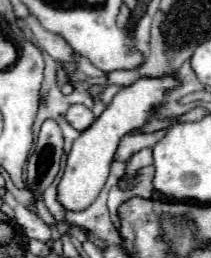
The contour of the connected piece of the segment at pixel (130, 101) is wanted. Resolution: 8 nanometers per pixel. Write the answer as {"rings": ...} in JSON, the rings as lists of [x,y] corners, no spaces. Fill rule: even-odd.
{"rings":[[[172,75],[158,77],[158,79],[142,77],[134,85],[124,87],[112,99],[112,103],[106,107],[106,111],[90,125],[90,129],[80,133],[80,137],[72,145],[72,151],[68,153],[66,169],[64,169],[64,175],[56,189],[58,191],[56,199],[66,211],[84,211],[86,207],[90,207],[96,201],[100,189],[104,187],[104,183],[108,179],[110,163],[112,163],[112,157],[114,157],[114,151],[116,151],[120,139],[126,133],[140,129],[146,123],[146,119],[150,117],[150,113],[154,111],[154,105],[158,105],[164,99],[164,95],[170,89],[174,89],[176,85],[178,85],[178,79]]]}

